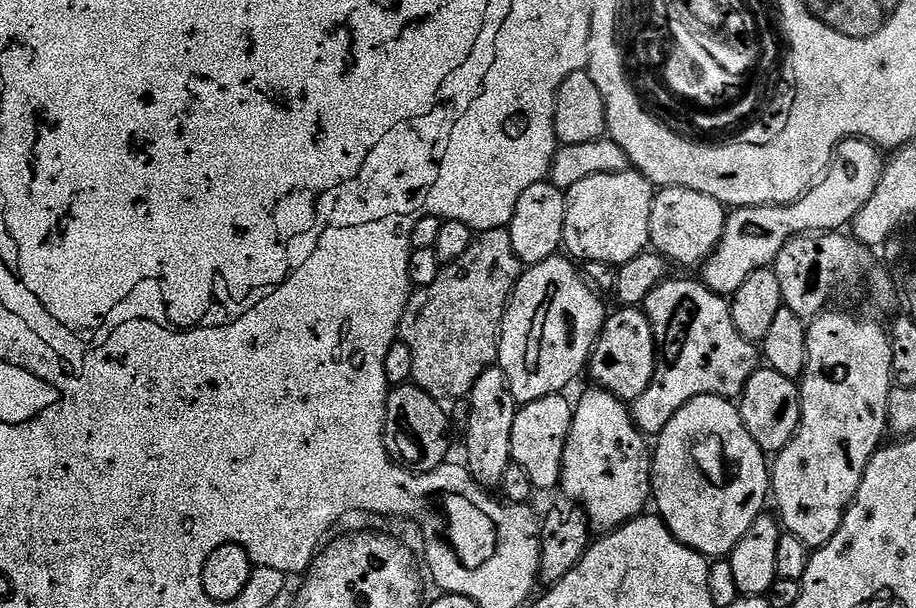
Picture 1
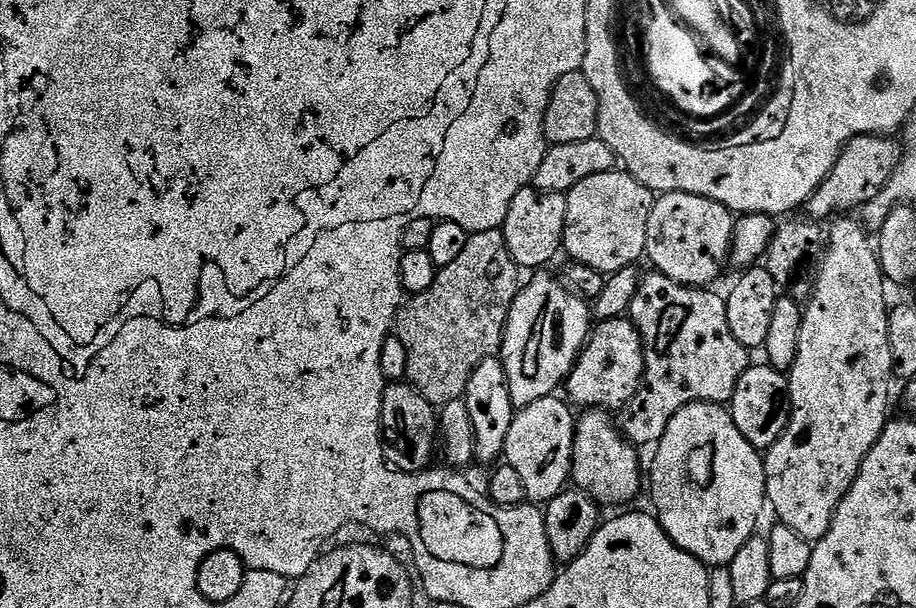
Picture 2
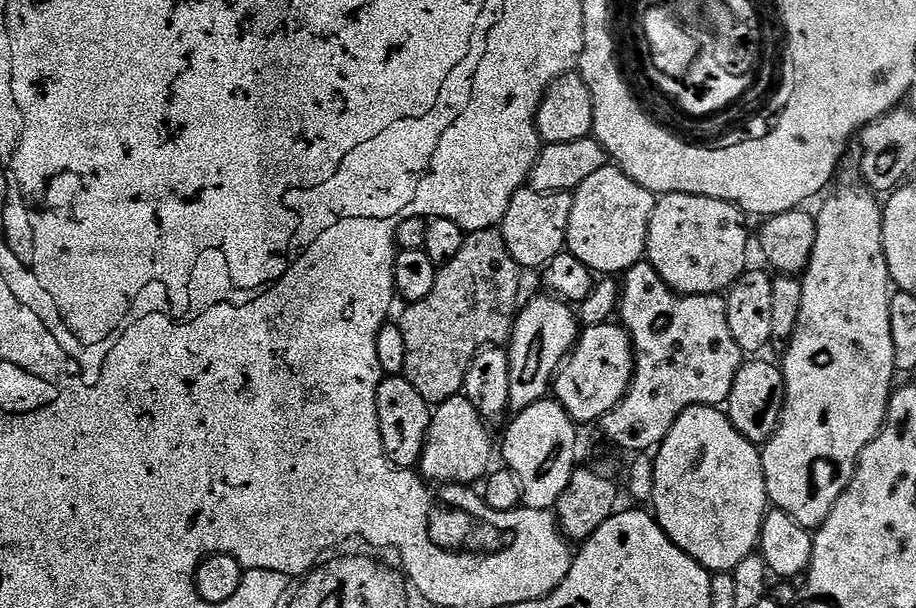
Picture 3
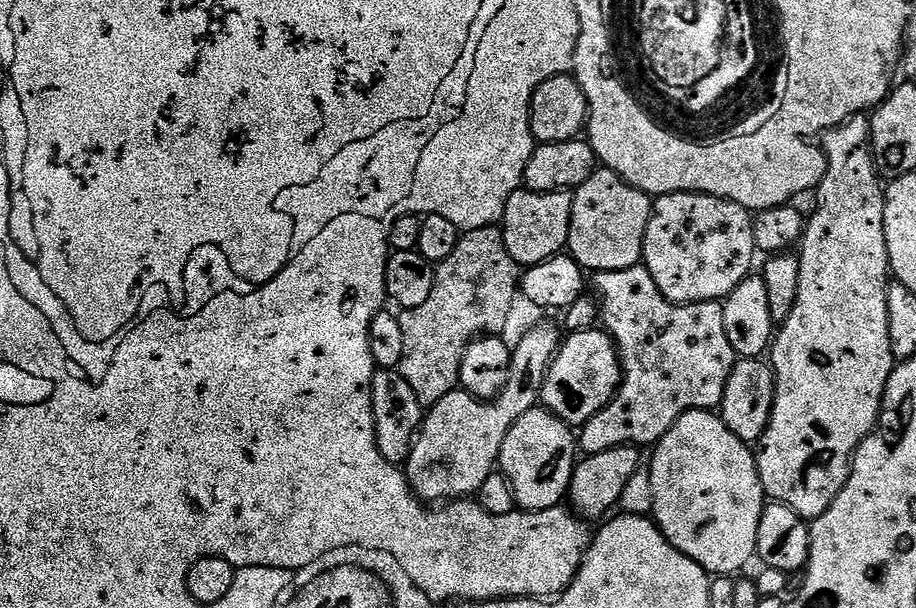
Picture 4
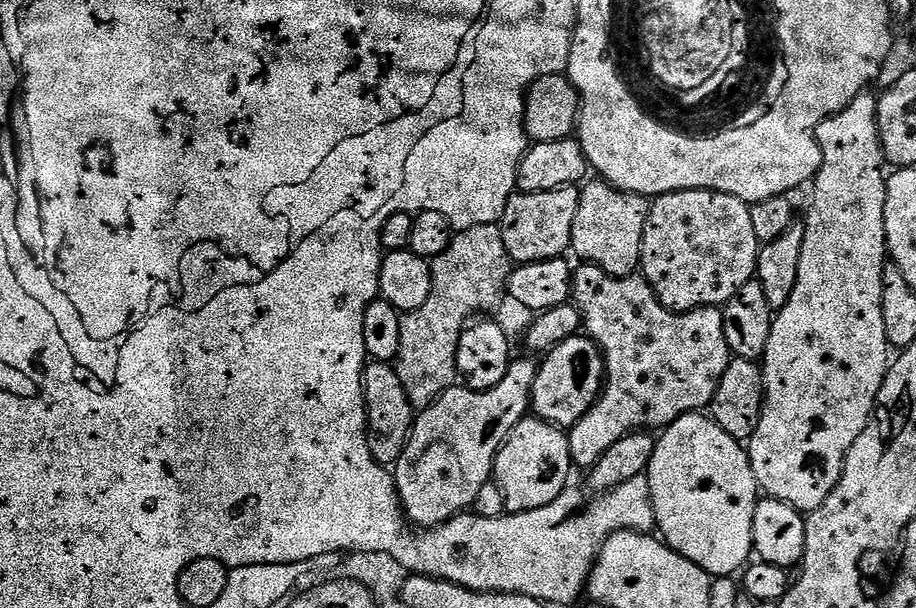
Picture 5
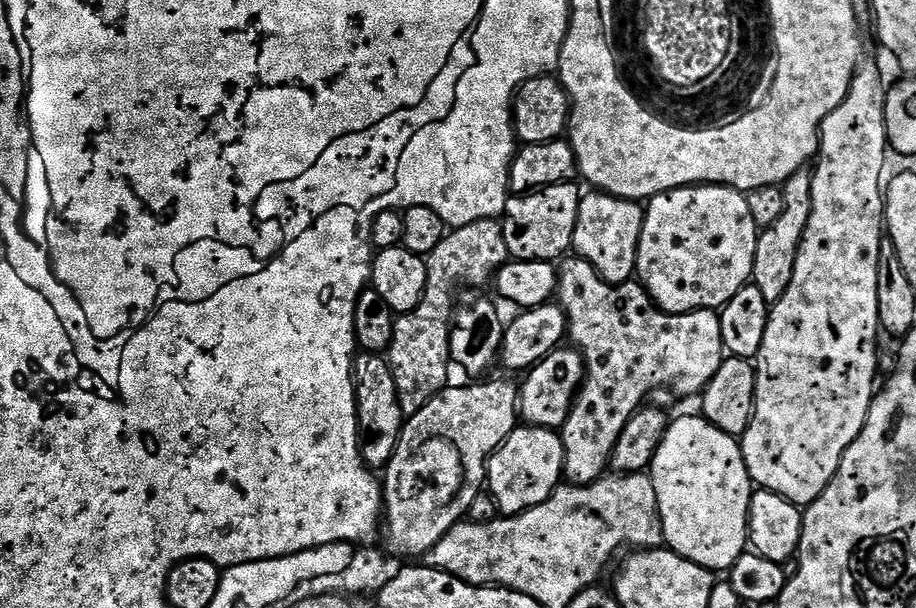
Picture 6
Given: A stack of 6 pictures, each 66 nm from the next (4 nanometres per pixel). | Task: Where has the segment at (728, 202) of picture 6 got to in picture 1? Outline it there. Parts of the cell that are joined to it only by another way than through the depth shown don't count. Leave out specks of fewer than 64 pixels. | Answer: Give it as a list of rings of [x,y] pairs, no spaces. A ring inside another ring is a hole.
[[[662,188],[652,198],[648,243],[673,265],[685,264],[692,268],[696,264],[697,267],[703,265],[718,246],[727,221],[726,205],[718,202],[718,198],[710,198],[710,194],[698,194],[698,190]]]

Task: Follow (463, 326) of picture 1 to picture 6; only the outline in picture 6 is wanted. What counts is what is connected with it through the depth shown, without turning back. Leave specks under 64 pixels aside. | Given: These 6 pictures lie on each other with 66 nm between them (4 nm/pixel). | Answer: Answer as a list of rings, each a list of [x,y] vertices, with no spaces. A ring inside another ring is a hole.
[[[499,219],[483,220],[482,222],[470,222],[470,226],[452,228],[438,246],[426,258],[428,261],[428,285],[424,291],[422,302],[414,310],[402,312],[396,316],[394,326],[394,338],[392,345],[388,347],[386,359],[390,370],[394,374],[394,386],[398,386],[398,402],[402,406],[405,417],[418,414],[430,398],[449,387],[448,368],[452,364],[450,354],[450,338],[452,337],[452,317],[454,315],[454,297],[458,290],[480,290],[484,283],[491,281],[496,271],[502,265],[509,263],[508,247],[504,237],[504,226]]]

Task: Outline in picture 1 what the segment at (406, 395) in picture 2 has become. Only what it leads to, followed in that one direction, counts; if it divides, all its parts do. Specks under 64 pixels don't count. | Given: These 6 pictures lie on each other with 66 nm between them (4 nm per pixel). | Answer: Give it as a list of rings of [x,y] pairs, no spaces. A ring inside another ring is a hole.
[[[409,382],[393,387],[386,402],[386,422],[384,423],[384,445],[388,455],[402,468],[417,472],[433,472],[449,459],[448,451],[452,448],[452,424],[444,413],[445,405],[426,394],[415,384]]]

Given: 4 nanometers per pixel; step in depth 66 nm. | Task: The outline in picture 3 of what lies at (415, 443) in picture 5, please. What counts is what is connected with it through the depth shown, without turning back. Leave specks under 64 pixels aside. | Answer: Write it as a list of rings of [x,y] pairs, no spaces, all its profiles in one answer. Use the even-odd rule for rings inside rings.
[[[539,294],[519,309],[506,351],[510,358],[510,405],[519,410],[545,399],[560,365],[568,359],[578,339],[578,316],[573,305],[551,294]],[[440,414],[433,415],[418,465],[419,475],[425,481],[436,486],[441,484],[472,486],[475,485],[475,480],[480,482],[487,477],[493,463],[492,436],[488,433],[491,431],[480,416],[467,415],[454,417],[452,428],[444,428],[444,420]]]

